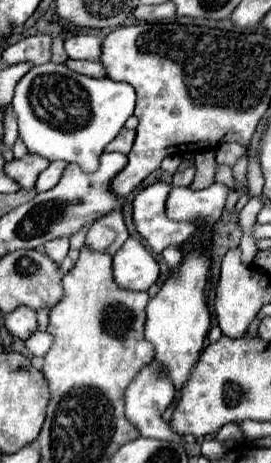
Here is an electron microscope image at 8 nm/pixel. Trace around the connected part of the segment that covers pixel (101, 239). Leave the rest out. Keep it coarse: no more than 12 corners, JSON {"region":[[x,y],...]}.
{"region":[[121,210],[91,224],[85,246],[114,255],[129,238]]}

